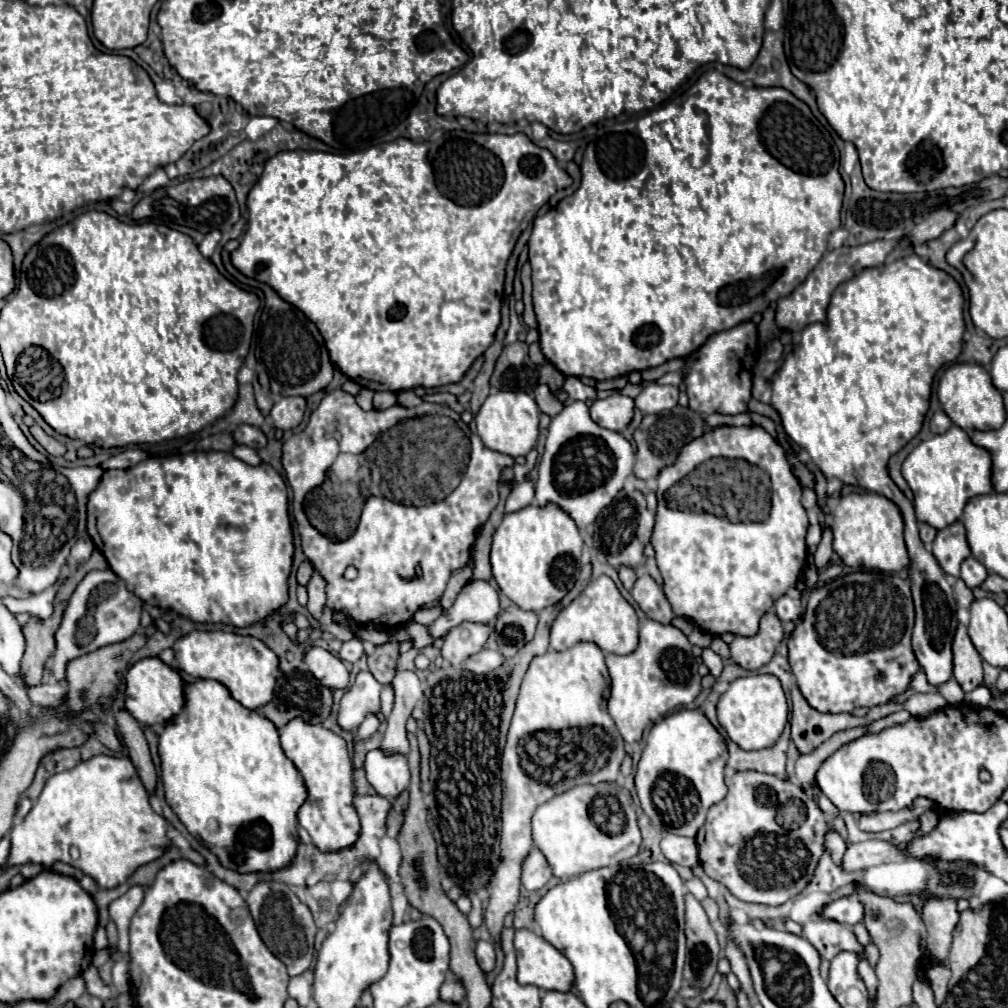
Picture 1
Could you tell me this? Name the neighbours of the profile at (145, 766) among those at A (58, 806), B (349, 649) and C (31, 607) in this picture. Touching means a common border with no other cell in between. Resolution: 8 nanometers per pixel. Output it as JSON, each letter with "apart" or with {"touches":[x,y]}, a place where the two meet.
{"A":{"touches":[133,764]},"B":"apart","C":"apart"}

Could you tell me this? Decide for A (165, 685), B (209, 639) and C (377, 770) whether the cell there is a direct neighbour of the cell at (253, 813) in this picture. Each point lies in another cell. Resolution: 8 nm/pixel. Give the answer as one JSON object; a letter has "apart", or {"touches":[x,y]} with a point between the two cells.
{"A":{"touches":[183,708]},"B":{"touches":[228,692]},"C":"apart"}

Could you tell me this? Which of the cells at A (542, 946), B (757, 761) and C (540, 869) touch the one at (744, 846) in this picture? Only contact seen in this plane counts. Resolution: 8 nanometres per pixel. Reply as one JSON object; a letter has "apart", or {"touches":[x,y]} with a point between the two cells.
{"A":"apart","B":{"touches":[761,772]},"C":"apart"}

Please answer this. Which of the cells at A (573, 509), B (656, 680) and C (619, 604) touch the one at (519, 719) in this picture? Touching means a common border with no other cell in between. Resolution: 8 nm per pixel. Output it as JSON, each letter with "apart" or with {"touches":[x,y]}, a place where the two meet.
{"A":"apart","B":{"touches":[607,702]},"C":{"touches":[578,643]}}

